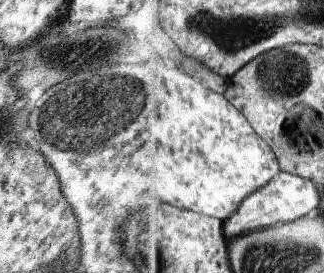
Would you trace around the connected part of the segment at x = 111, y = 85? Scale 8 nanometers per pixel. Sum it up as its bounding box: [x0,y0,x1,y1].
[27,62,283,238]

